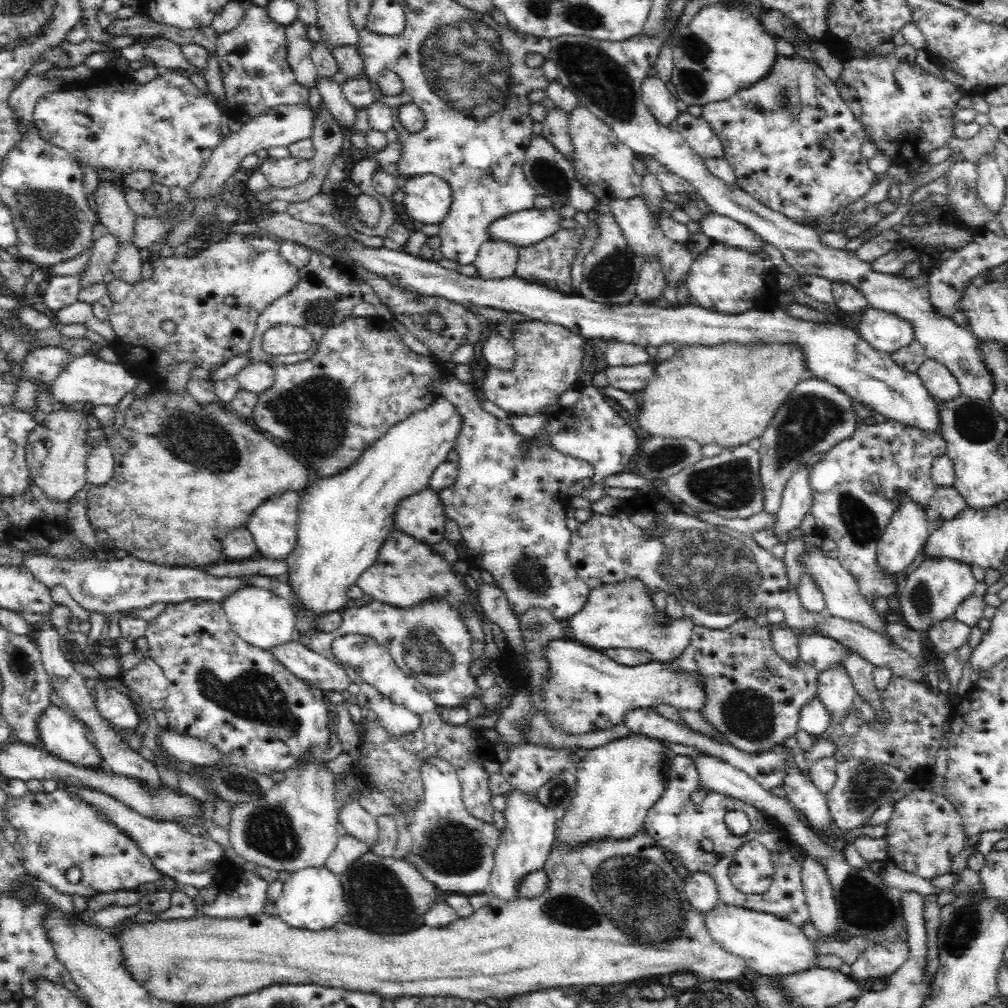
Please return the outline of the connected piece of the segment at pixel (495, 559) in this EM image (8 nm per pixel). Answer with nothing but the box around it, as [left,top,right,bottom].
[429,371,592,622]

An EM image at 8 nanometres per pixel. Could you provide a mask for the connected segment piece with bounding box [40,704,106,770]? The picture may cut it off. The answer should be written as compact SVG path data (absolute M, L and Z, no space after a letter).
M51 704L49 710L40 718L40 738L52 755L64 762L84 770L105 770L105 762L98 747L86 738L87 728L67 711Z

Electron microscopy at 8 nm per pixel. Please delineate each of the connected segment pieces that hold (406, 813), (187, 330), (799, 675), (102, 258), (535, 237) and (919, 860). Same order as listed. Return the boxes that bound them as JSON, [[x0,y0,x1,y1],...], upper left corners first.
[[393,756,503,896],[56,230,298,385],[670,617,818,754],[80,232,120,289],[487,208,561,247],[883,786,971,880]]

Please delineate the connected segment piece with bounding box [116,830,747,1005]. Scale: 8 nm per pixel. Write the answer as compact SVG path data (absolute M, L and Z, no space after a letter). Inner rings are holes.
M646 830L639 833L631 840L622 841L601 841L582 849L562 849L558 848L550 852L544 871L548 871L550 886L545 894L540 898L524 898L514 902L502 902L493 895L490 904L475 910L468 918L458 918L456 922L444 926L444 928L430 928L421 926L414 932L408 934L392 934L390 936L380 936L372 934L357 926L348 926L342 921L334 928L322 930L320 932L310 932L288 926L280 917L268 916L263 912L258 912L256 916L244 918L244 920L220 920L209 916L194 916L188 919L171 919L154 922L132 922L124 921L118 924L116 930L121 930L118 934L118 942L122 947L122 953L126 957L126 967L134 975L142 986L153 995L167 1001L179 1003L213 1005L226 999L232 999L245 994L250 994L256 990L282 983L310 983L312 985L325 986L326 988L338 988L342 990L358 991L366 994L377 994L381 1000L397 1001L402 996L421 997L452 997L460 1000L471 1000L474 1003L492 1000L508 1000L530 992L545 991L546 989L557 989L571 986L605 986L609 990L618 989L630 985L634 980L650 980L650 978L664 976L664 974L692 973L699 980L716 982L735 982L746 972L746 961L732 953L727 953L719 947L710 936L705 923L704 915L696 910L692 904L688 903L688 897L684 890L684 881L677 873L676 869L666 859L663 848L648 837Z

